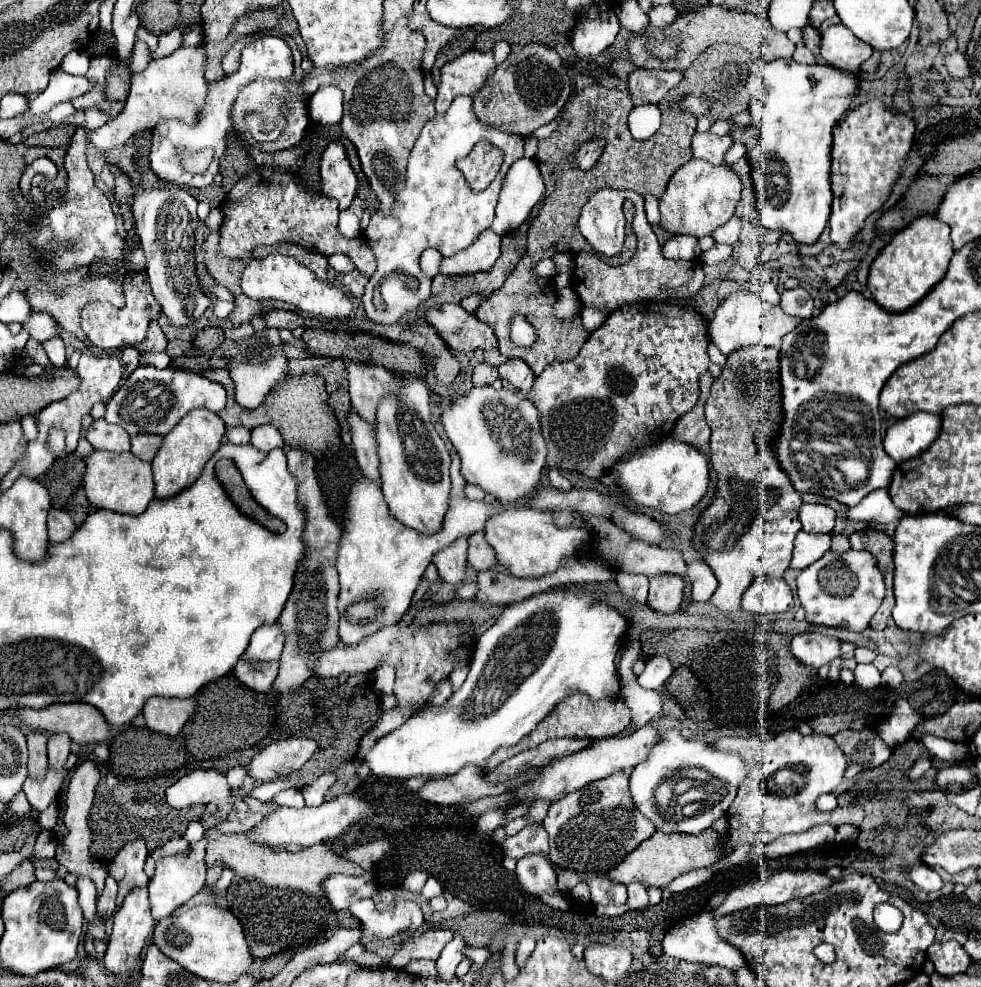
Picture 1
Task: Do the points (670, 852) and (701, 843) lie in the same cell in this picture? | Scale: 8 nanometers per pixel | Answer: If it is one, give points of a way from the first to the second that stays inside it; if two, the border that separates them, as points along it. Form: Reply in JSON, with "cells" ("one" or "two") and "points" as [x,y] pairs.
{"cells":"one","points":[[685,844]]}

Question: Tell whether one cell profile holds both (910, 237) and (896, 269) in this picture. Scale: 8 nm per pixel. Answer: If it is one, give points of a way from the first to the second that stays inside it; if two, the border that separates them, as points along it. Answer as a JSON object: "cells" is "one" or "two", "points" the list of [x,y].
{"cells":"one","points":[[898,253]]}

